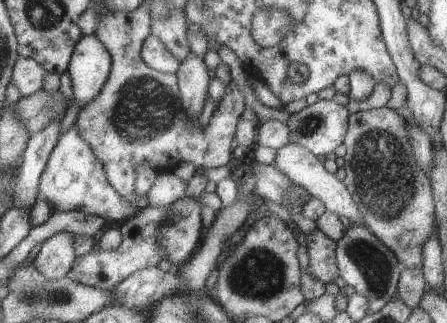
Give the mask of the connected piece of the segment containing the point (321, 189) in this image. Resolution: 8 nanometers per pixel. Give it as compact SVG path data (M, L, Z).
M289 143L288 146L279 149L274 164L280 168L282 172L285 172L291 181L308 190L311 196L322 200L326 210L342 216L342 218L348 218L348 220L354 222L354 224L364 224L362 212L360 212L360 208L356 206L356 202L352 200L350 192L348 192L348 189L344 186L344 181L338 180L334 174L328 172L324 167L324 163L320 162L318 157L314 156L306 147L300 146L300 144Z

